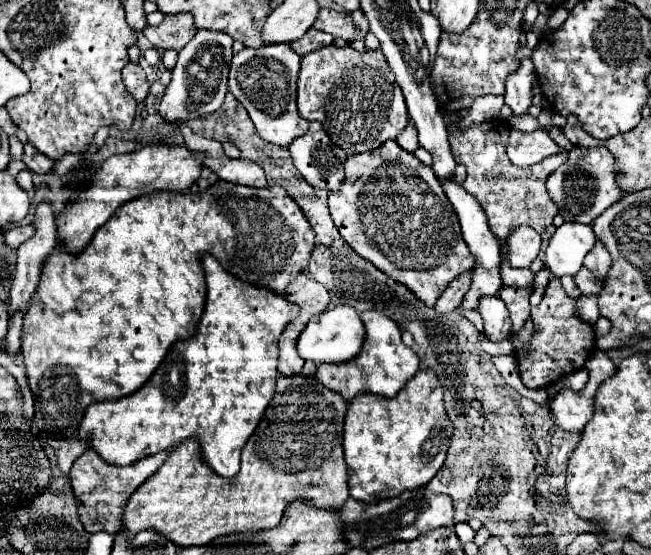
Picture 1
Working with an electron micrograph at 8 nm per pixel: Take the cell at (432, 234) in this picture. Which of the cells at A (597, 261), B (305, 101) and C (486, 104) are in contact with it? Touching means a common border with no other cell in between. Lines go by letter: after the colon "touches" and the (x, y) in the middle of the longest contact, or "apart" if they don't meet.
A: apart
B: touches (374, 149)
C: apart

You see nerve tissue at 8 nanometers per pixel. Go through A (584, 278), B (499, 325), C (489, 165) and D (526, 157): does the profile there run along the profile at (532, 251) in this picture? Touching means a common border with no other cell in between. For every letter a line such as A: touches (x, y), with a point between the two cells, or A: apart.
A: apart
B: apart
C: touches (521, 226)
D: apart

